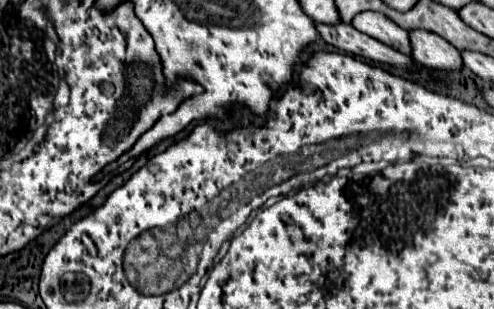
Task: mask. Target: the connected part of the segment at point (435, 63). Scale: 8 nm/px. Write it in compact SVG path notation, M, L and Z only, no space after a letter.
M410 31L410 41L412 41L412 57L430 69L440 69L440 71L462 71L464 61L458 49L454 49L446 39L438 37L436 33L430 31Z

